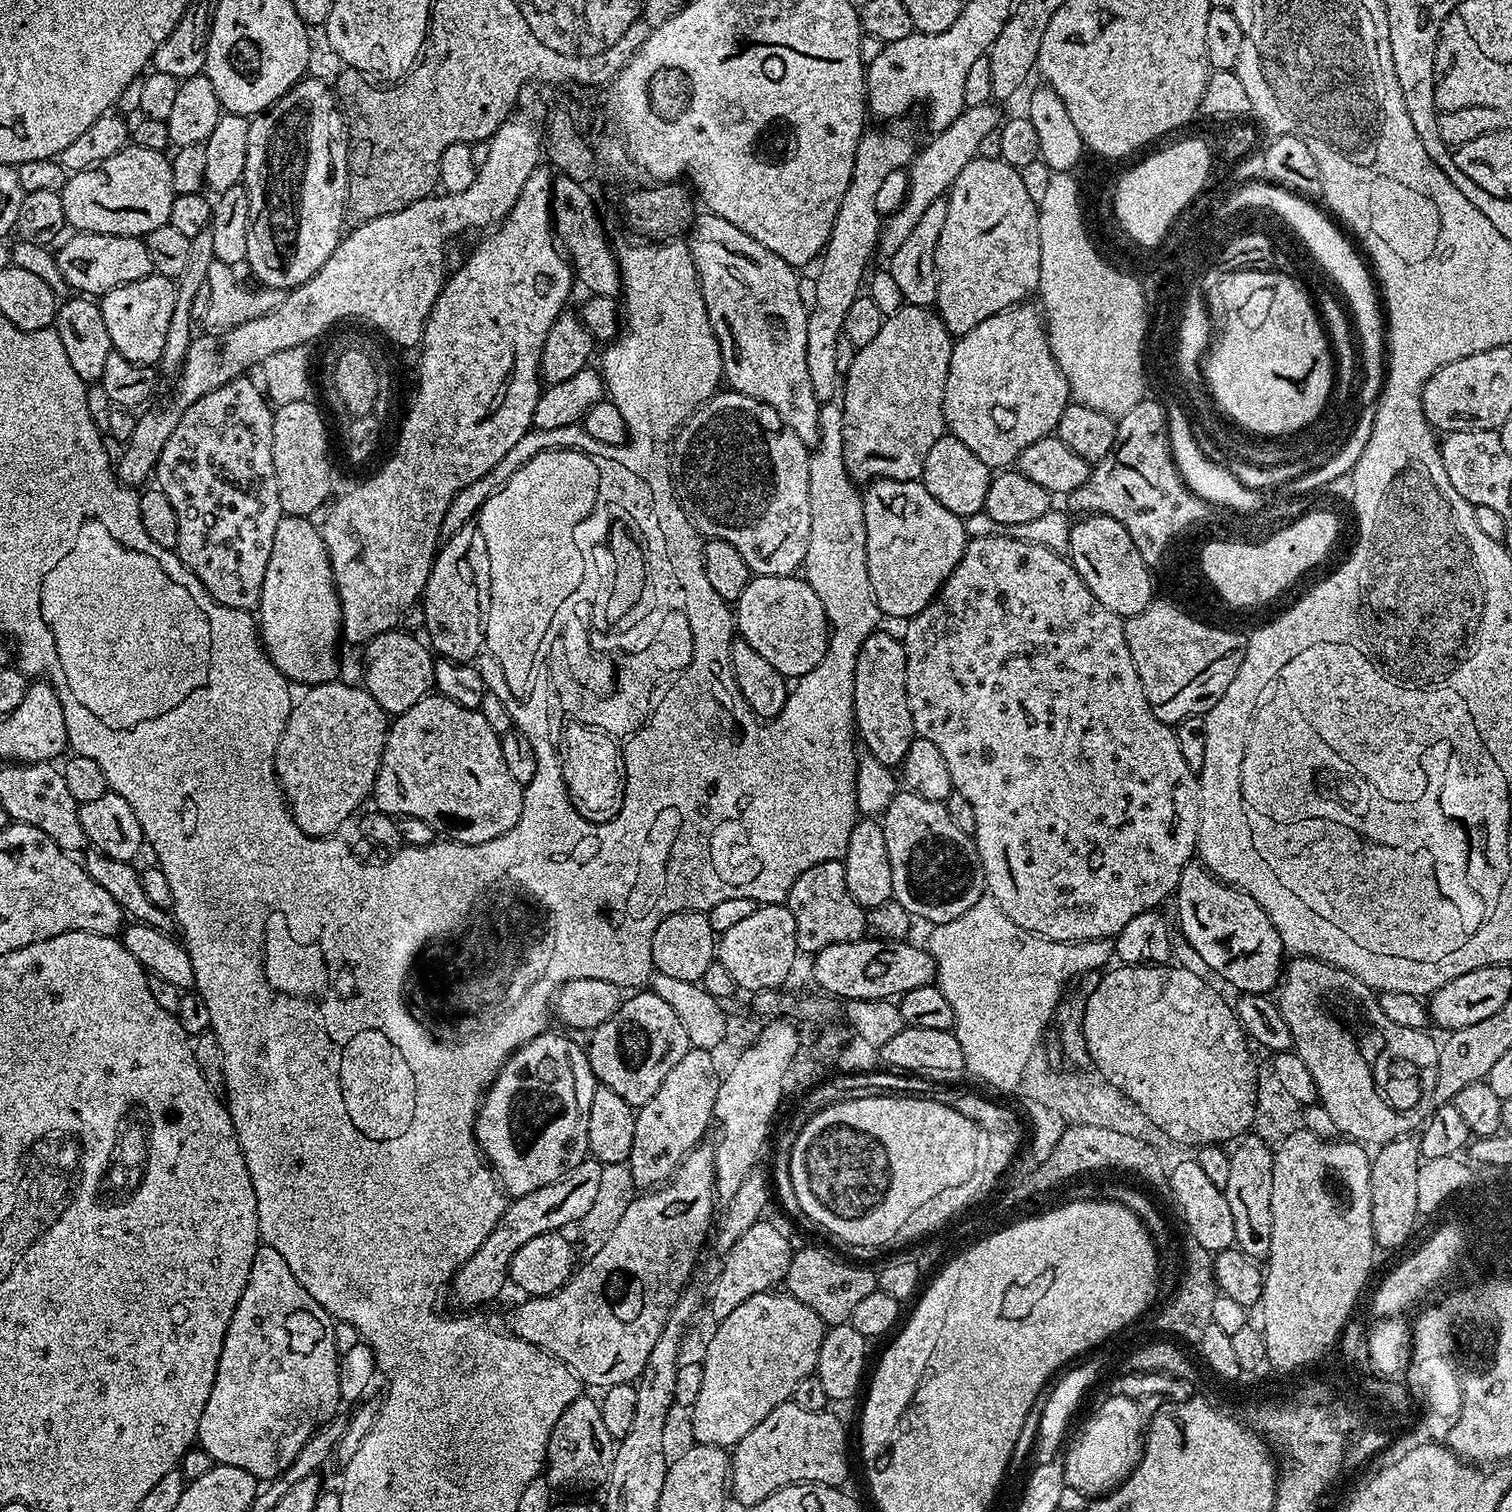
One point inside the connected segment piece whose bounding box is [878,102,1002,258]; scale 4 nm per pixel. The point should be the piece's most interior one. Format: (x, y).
(932, 172)

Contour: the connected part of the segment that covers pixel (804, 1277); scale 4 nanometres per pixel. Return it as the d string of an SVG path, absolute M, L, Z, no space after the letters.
M807 1246L793 1251L786 1277L787 1284L787 1291L792 1297L810 1306L810 1310L814 1310L814 1314L818 1314L818 1318L822 1318L825 1325L831 1326L851 1321L858 1302L862 1302L862 1298L868 1297L871 1292L877 1291L878 1272L875 1267L863 1268L860 1264L851 1264L828 1248Z

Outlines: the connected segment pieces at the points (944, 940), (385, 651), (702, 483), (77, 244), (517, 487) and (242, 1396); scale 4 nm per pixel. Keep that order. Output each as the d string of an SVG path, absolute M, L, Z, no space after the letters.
M987 894L974 902L966 914L945 924L937 924L931 931L926 947L936 963L935 983L946 1002L950 1002L950 1010L954 1010L954 1031L962 1046L967 1075L977 1076L982 1083L1011 1094L1017 1091L1030 1054L1045 1039L1054 1010L1065 995L1064 987L1075 976L1084 976L1095 968L1103 969L1114 960L1111 939L1048 940L1045 936L1035 936L1010 922L996 899Z
M393 630L383 632L372 637L367 644L363 645L364 660L368 663L368 669L364 672L363 687L382 706L389 717L401 716L414 702L422 702L433 691L436 679L434 678L434 666L436 660L434 653L423 639L411 636L408 632Z
M731 390L717 391L716 395L711 396L705 404L701 404L683 424L676 430L675 436L670 441L670 471L672 473L672 489L676 491L676 501L682 506L684 515L690 518L693 529L699 532L701 537L711 538L713 540L721 540L722 542L730 542L730 546L734 546L734 550L738 550L738 554L742 554L742 562L746 562L749 573L757 576L790 576L793 575L803 565L806 558L806 546L810 542L810 478L812 477L813 461L810 459L809 445L802 442L802 438L798 438L798 434L794 434L794 430L790 430L790 426L786 426L786 422L782 422L782 418L778 418L778 410L774 410L770 406L766 406L762 402L758 402L754 398L750 398L741 392L733 392Z
M76 232L60 249L55 249L54 255L58 270L62 272L62 278L69 289L77 288L80 291L77 293L87 294L92 298L103 297L119 284L138 282L138 278L146 278L154 272L150 254L146 250L143 239L139 236Z
M556 448L548 452L538 452L534 458L530 458L504 484L497 488L494 495L486 498L486 502L478 513L478 527L486 544L488 555L488 598L486 601L486 623L484 625L484 643L487 651L494 658L498 658L498 666L502 666L502 674L506 674L506 686L510 686L510 694L514 701L524 692L528 692L528 660L532 660L532 652L536 652L536 640L540 640L540 632L548 628L548 612L556 608L556 592L568 592L568 584L572 584L572 576L576 576L576 564L578 554L576 547L572 545L574 525L578 518L590 506L592 491L594 490L594 470L592 464L584 461L584 456L572 456L572 452L559 452Z
M261 1243L260 1249L254 1254L254 1266L250 1266L250 1278L246 1290L242 1290L242 1298L238 1298L238 1306L234 1310L234 1318L230 1318L230 1326L226 1330L226 1342L222 1346L222 1358L218 1358L218 1374L214 1378L214 1390L210 1390L206 1398L206 1410L202 1410L202 1418L198 1422L196 1431L199 1447L204 1448L206 1454L210 1454L213 1462L238 1466L256 1477L257 1481L271 1482L283 1474L286 1466L290 1466L290 1462L294 1462L298 1450L302 1450L302 1446L318 1431L320 1425L325 1424L330 1417L341 1411L342 1401L338 1390L340 1353L334 1346L333 1323L327 1310L318 1302L314 1302L314 1298L306 1294L298 1278L290 1274L290 1266L286 1266L282 1254L278 1254L278 1250L274 1250L268 1244Z

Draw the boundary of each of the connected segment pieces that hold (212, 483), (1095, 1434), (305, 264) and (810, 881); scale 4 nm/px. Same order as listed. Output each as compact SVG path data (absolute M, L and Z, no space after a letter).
M247 375L236 376L230 382L218 386L218 390L210 390L210 394L202 394L202 398L198 398L180 415L180 421L174 426L170 438L166 438L166 446L162 446L162 454L156 463L154 484L162 490L162 494L166 494L166 498L170 498L170 506L174 506L174 514L178 514L178 542L174 551L180 561L196 575L198 582L202 582L202 586L206 586L209 594L222 606L252 610L260 602L262 578L266 578L266 562L270 562L270 546L274 546L274 530L278 530L278 522L284 515L284 511L282 502L278 498L278 478L274 470L274 450L272 449L274 408L262 391L261 385L257 381L256 385L254 381L248 379Z
M1109 1395L1105 1399L1101 1402L1100 1409L1081 1426L1080 1433L1072 1440L1072 1445L1070 1445L1070 1440L1070 1443L1062 1452L1064 1483L1071 1491L1073 1488L1074 1491L1088 1496L1084 1498L1103 1498L1109 1492L1115 1492L1140 1463L1142 1433L1146 1428L1145 1421L1140 1421L1139 1406L1141 1405L1130 1397Z
M312 74L305 75L282 98L278 98L265 112L251 117L248 126L248 145L246 146L246 166L242 181L248 192L248 233L246 234L246 254L248 255L247 267L252 267L252 272L261 280L263 287L268 290L291 290L305 284L312 275L318 271L334 254L340 245L342 231L340 227L346 224L346 205L348 203L348 138L344 126L344 117L340 105L334 95L333 89L328 88L320 80L315 80Z
M827 860L810 866L810 870L806 870L794 886L790 886L786 903L790 914L794 914L796 946L801 953L815 954L838 942L865 939L866 912L858 902L854 902L846 886L846 870L839 860Z

